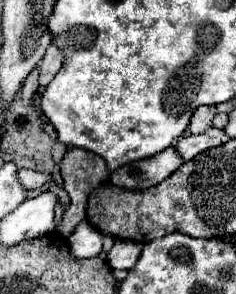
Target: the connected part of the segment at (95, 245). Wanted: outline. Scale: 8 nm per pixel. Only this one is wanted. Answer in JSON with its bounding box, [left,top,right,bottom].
[68,222,100,258]

